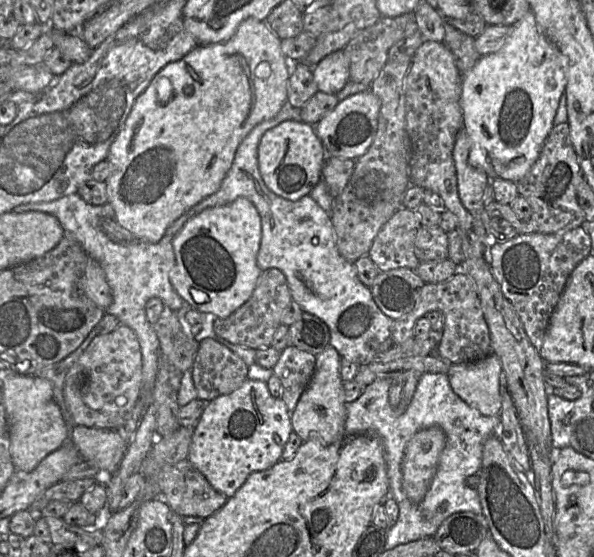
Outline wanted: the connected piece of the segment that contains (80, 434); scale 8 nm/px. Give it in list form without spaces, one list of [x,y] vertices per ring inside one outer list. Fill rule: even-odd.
[[[76,425],[72,443],[82,460],[97,467],[106,476],[118,469],[128,444],[121,430],[106,430]]]

